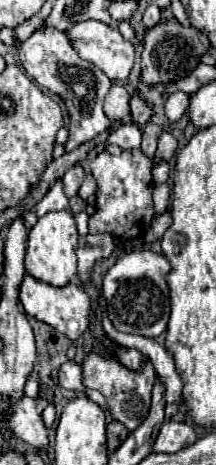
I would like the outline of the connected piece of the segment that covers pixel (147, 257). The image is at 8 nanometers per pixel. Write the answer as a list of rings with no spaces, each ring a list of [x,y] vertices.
[[[129,250],[119,256],[115,266],[105,274],[103,280],[103,294],[109,308],[109,318],[119,332],[155,338],[167,330],[171,308],[165,276],[169,272],[171,264],[167,262],[167,258],[151,250]]]

